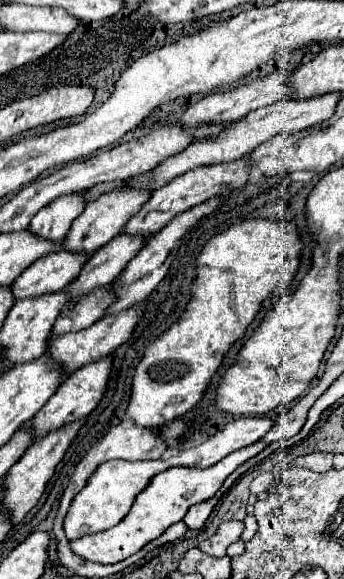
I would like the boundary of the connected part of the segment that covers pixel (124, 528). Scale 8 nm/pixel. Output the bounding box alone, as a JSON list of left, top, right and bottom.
[71,441,265,563]

